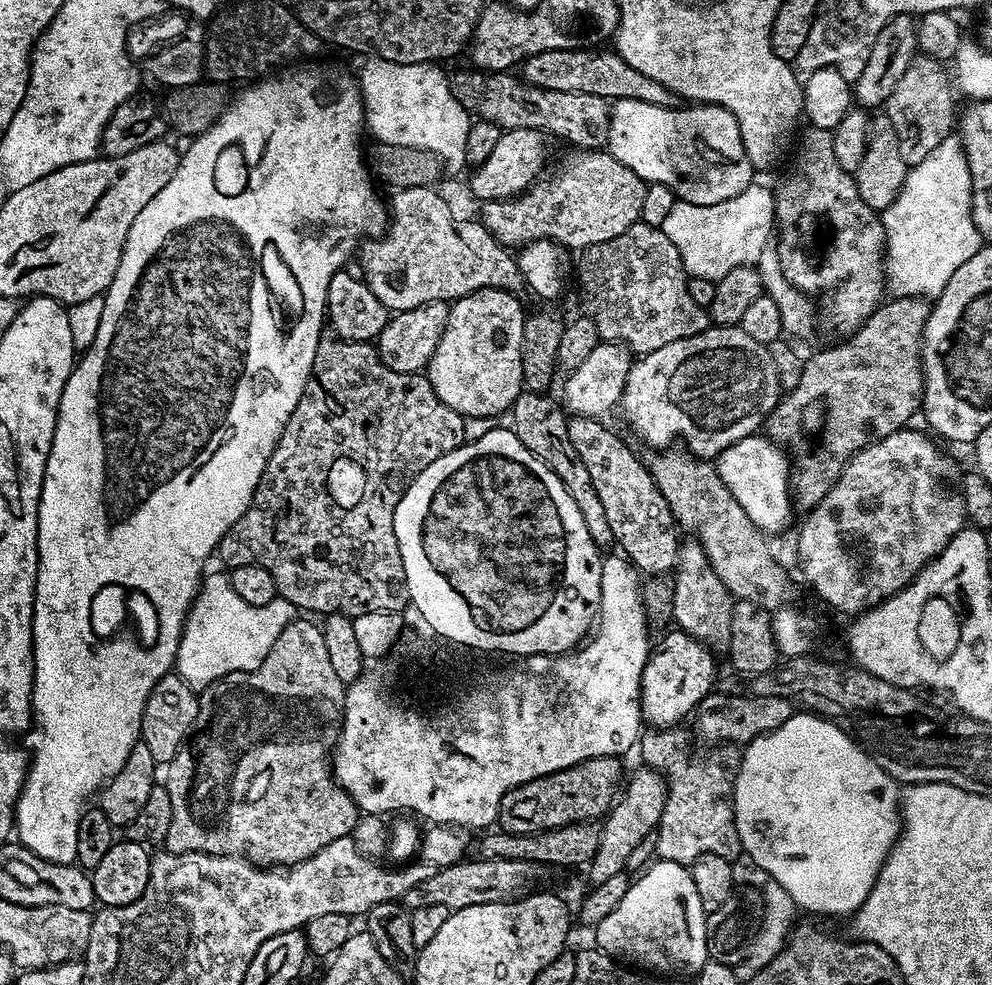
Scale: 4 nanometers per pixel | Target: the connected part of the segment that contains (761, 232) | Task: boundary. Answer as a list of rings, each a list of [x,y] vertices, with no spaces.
[[[753,182],[741,194],[714,206],[677,201],[662,230],[678,247],[685,272],[691,277],[720,280],[736,266],[759,263],[762,250],[770,242],[775,227],[776,198],[771,187]]]

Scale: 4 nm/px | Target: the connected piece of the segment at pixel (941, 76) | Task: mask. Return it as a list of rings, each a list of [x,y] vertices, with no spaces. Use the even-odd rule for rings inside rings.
[[[918,54],[906,66],[906,74],[898,78],[898,86],[894,86],[894,94],[890,94],[886,105],[886,115],[894,122],[894,130],[898,134],[898,142],[902,150],[902,158],[908,165],[922,162],[946,137],[953,135],[954,125],[958,120],[956,100],[952,97],[954,84],[941,61],[934,57]]]

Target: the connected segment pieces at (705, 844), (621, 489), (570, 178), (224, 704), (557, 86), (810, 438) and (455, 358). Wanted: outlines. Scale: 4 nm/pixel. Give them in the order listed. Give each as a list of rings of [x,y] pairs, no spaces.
[[[684,726],[648,730],[638,741],[638,753],[644,759],[643,763],[659,772],[668,785],[660,826],[655,831],[655,855],[661,860],[690,866],[702,854],[718,854],[730,861],[741,855],[732,799],[744,752],[741,745],[731,742],[721,742],[707,750],[705,756],[688,753],[688,732]]]
[[[572,416],[568,422],[570,443],[574,445],[574,450],[578,450],[578,458],[582,458],[582,466],[586,466],[586,471],[590,474],[590,482],[594,482],[594,491],[597,492],[598,498],[606,510],[606,522],[610,522],[612,539],[618,548],[620,544],[619,551],[627,556],[641,573],[647,574],[649,577],[664,576],[676,568],[678,525],[672,519],[672,511],[666,498],[662,498],[654,478],[648,473],[647,463],[643,459],[640,461],[624,445],[623,438],[615,436],[606,425],[604,420],[595,420],[589,416]]]
[[[606,150],[569,153],[561,168],[541,175],[520,195],[483,205],[482,223],[498,244],[516,250],[531,240],[552,240],[569,250],[583,250],[598,242],[610,242],[610,238],[618,238],[622,230],[638,223],[646,181]]]
[[[297,618],[290,621],[278,634],[278,642],[270,646],[270,654],[258,666],[249,672],[231,672],[222,678],[218,678],[207,688],[199,693],[200,709],[198,718],[192,724],[192,730],[185,738],[176,756],[166,766],[168,779],[166,785],[170,794],[173,807],[173,818],[170,823],[169,833],[166,834],[163,847],[170,852],[201,852],[202,854],[214,854],[215,856],[243,856],[252,864],[261,866],[291,866],[301,864],[306,858],[318,854],[330,842],[338,842],[338,838],[352,836],[356,821],[362,813],[352,801],[352,795],[336,782],[333,765],[328,764],[328,755],[333,755],[340,738],[340,729],[344,726],[344,698],[346,685],[342,678],[338,678],[330,663],[330,657],[326,650],[326,638],[319,623],[311,624],[308,620]]]
[[[559,48],[558,50],[546,50],[542,54],[534,54],[522,65],[522,79],[528,84],[538,86],[542,90],[570,90],[582,94],[598,94],[609,102],[617,100],[637,100],[638,102],[650,102],[654,106],[663,108],[677,107],[678,98],[668,88],[662,86],[662,82],[654,82],[654,78],[646,78],[642,70],[634,70],[614,50],[608,52],[584,52],[585,50],[573,50]]]
[[[905,296],[903,298],[888,298],[881,303],[861,322],[860,327],[851,333],[850,338],[844,338],[841,344],[836,344],[833,348],[824,348],[821,352],[816,352],[812,357],[804,360],[804,369],[802,378],[798,378],[798,386],[790,390],[777,403],[776,409],[769,414],[766,421],[766,435],[769,440],[783,446],[787,455],[790,457],[790,495],[793,505],[802,510],[801,513],[807,514],[826,498],[826,494],[834,486],[834,482],[842,474],[844,465],[852,459],[856,453],[861,452],[863,448],[868,447],[874,440],[881,440],[890,434],[899,432],[901,428],[909,423],[912,415],[919,413],[924,399],[924,370],[920,367],[920,343],[924,337],[924,327],[928,321],[928,316],[932,313],[932,304],[927,299],[914,296]]]
[[[442,330],[442,338],[429,358],[426,367],[428,381],[432,383],[434,394],[450,410],[458,415],[471,416],[500,416],[509,411],[512,403],[520,396],[524,388],[522,378],[522,332],[447,332]]]

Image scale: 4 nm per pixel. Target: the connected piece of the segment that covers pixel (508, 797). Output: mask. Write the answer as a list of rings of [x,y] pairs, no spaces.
[[[599,756],[593,760],[584,760],[566,770],[534,778],[510,790],[500,799],[499,827],[514,834],[530,834],[571,824],[599,821],[617,799],[618,789],[622,784],[620,763],[615,756]]]

